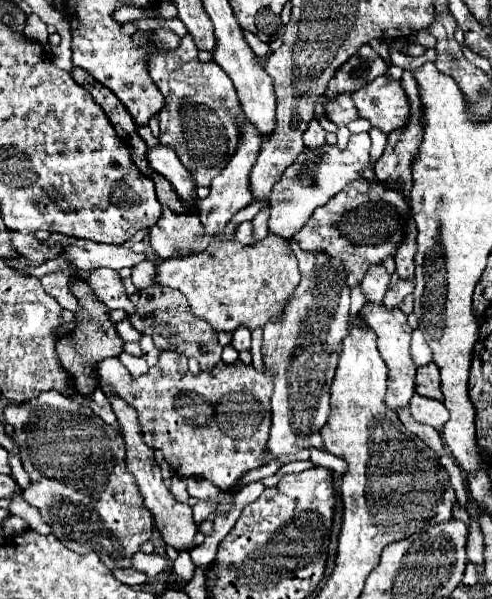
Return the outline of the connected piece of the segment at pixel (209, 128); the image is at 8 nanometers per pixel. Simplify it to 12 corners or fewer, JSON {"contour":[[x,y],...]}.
{"contour":[[193,37],[155,51],[159,141],[197,185],[235,153],[245,115]]}

